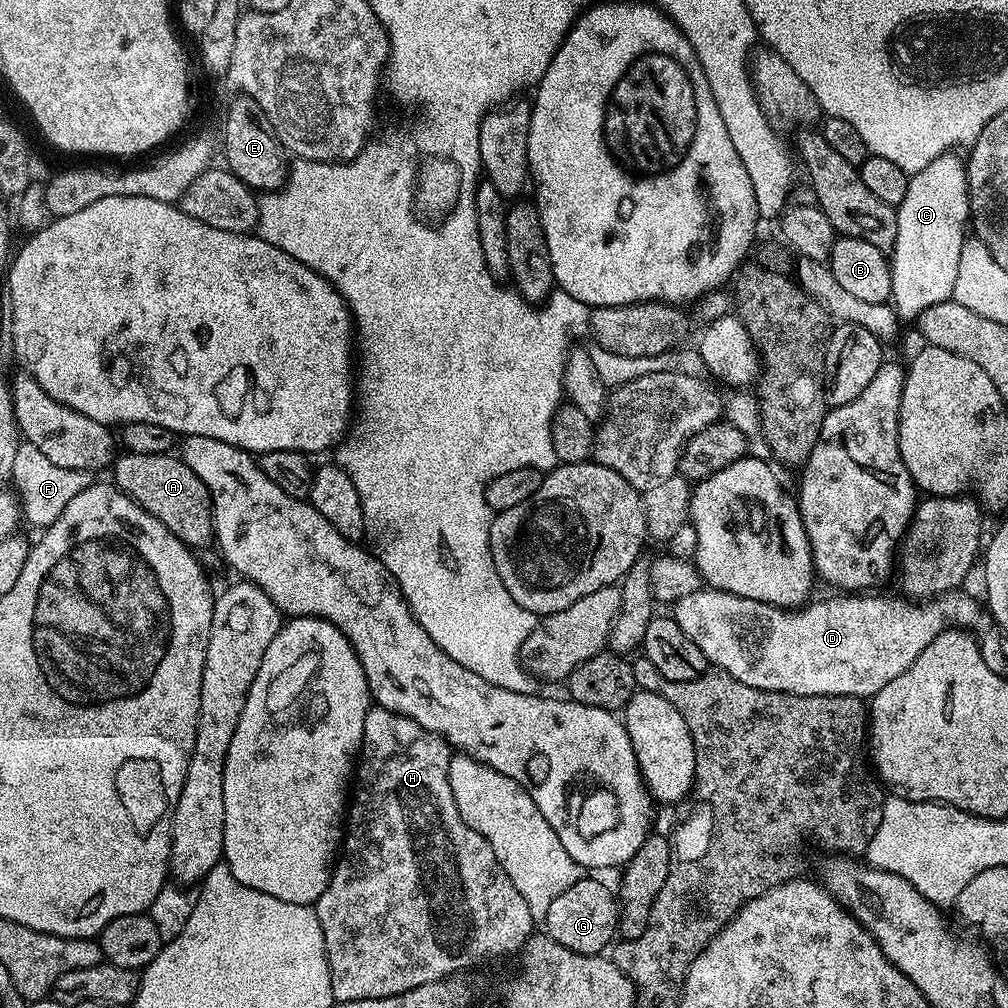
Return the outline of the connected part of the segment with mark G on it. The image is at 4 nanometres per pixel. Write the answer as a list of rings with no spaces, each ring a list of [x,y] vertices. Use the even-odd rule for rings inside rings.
[[[579,880],[574,882],[574,886],[570,886],[570,890],[562,890],[562,894],[558,894],[554,902],[550,902],[550,910],[546,910],[542,924],[543,927],[548,927],[545,928],[547,935],[554,942],[566,946],[566,950],[574,950],[583,956],[601,955],[605,951],[603,948],[607,949],[613,943],[618,932],[617,897],[613,889],[611,892],[600,880]]]

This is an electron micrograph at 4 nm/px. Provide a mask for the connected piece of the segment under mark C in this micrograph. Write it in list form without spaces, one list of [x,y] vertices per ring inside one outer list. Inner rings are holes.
[[[956,154],[939,156],[934,162],[923,165],[917,176],[913,175],[908,182],[906,198],[896,208],[898,218],[898,234],[890,253],[892,265],[892,298],[897,316],[901,321],[915,321],[922,310],[930,310],[930,306],[938,306],[938,302],[952,299],[954,278],[958,278],[958,258],[962,258],[962,246],[966,243],[966,235],[970,228],[968,215],[968,169],[965,161]]]

